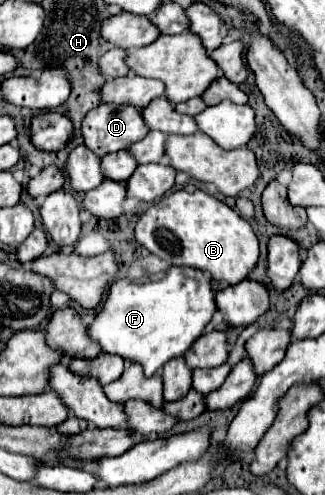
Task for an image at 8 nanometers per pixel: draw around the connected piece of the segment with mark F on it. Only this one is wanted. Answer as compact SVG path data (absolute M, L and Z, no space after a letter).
M171 267L147 281L117 279L95 319L87 325L87 335L103 353L119 355L143 367L145 377L157 373L169 359L181 357L203 333L215 313L215 293L211 281L191 267Z

